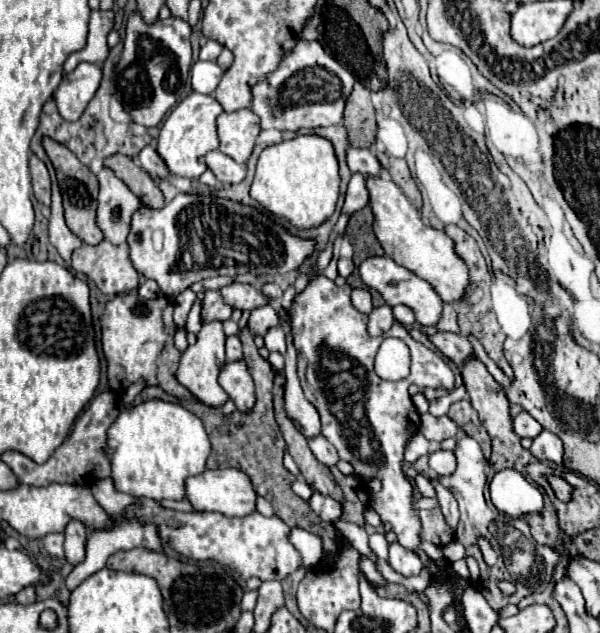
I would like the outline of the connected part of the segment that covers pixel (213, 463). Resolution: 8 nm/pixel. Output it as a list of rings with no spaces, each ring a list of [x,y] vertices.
[[[244,332],[240,336],[242,340],[242,346],[244,346],[244,360],[248,364],[248,370],[250,370],[250,376],[256,384],[256,404],[250,412],[232,412],[228,416],[220,414],[220,412],[208,412],[208,406],[202,404],[202,402],[184,402],[184,408],[194,412],[206,432],[208,432],[208,438],[212,442],[212,454],[208,458],[208,470],[216,470],[216,468],[240,468],[244,470],[258,496],[266,498],[276,516],[282,518],[288,526],[298,526],[298,528],[304,528],[312,534],[318,534],[322,538],[322,548],[324,548],[324,554],[330,556],[336,552],[336,546],[338,546],[338,536],[336,536],[336,528],[328,522],[324,522],[320,516],[316,516],[310,508],[308,502],[304,502],[302,498],[298,498],[294,492],[292,492],[292,480],[296,480],[296,476],[292,472],[288,472],[282,464],[282,454],[276,454],[276,448],[278,448],[278,440],[280,440],[280,428],[274,420],[274,410],[272,410],[272,382],[274,382],[274,376],[276,376],[276,370],[272,368],[272,364],[268,360],[264,360],[260,354],[258,354],[258,348],[254,346],[254,342],[250,340],[250,332]]]

